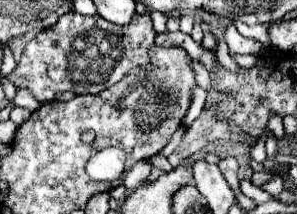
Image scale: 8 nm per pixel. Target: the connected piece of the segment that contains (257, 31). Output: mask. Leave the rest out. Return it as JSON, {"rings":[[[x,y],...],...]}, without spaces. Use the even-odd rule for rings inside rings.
{"rings":[[[234,21],[234,27],[238,29],[238,33],[240,33],[242,37],[256,39],[256,41],[260,41],[262,45],[270,45],[270,41],[268,41],[268,25],[254,25],[254,27],[248,27],[248,25],[240,23],[240,21]]]}

